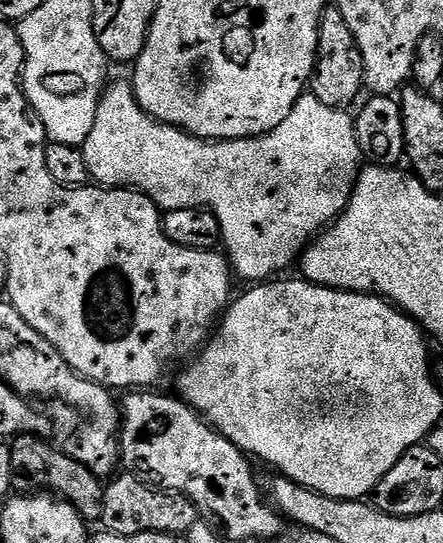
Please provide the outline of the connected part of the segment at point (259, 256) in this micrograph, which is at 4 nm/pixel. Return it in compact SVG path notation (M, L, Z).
M118 80L113 84L114 81L103 91L102 101L98 103L98 109L96 110L96 118L92 122L92 134L88 134L88 138L80 145L84 158L88 162L91 181L111 188L128 188L145 192L158 205L159 209L166 212L184 210L185 208L209 208L216 214L216 218L222 227L222 244L228 253L229 263L232 265L233 271L237 275L239 272L244 279L254 280L250 282L266 282L282 274L277 274L277 272L284 271L293 260L295 263L306 251L311 241L325 232L348 206L350 196L354 193L354 186L358 182L360 161L363 159L361 150L358 148L355 117L353 115L349 116L351 114L349 111L329 108L324 106L324 102L317 100L313 94L304 94L298 99L296 106L288 114L288 118L284 118L284 122L280 122L280 126L276 126L262 136L251 136L248 140L202 140L198 136L190 136L181 128L173 128L170 124L161 124L159 120L152 119L139 106L138 100L134 97L133 83L126 81L125 84L124 81Z

